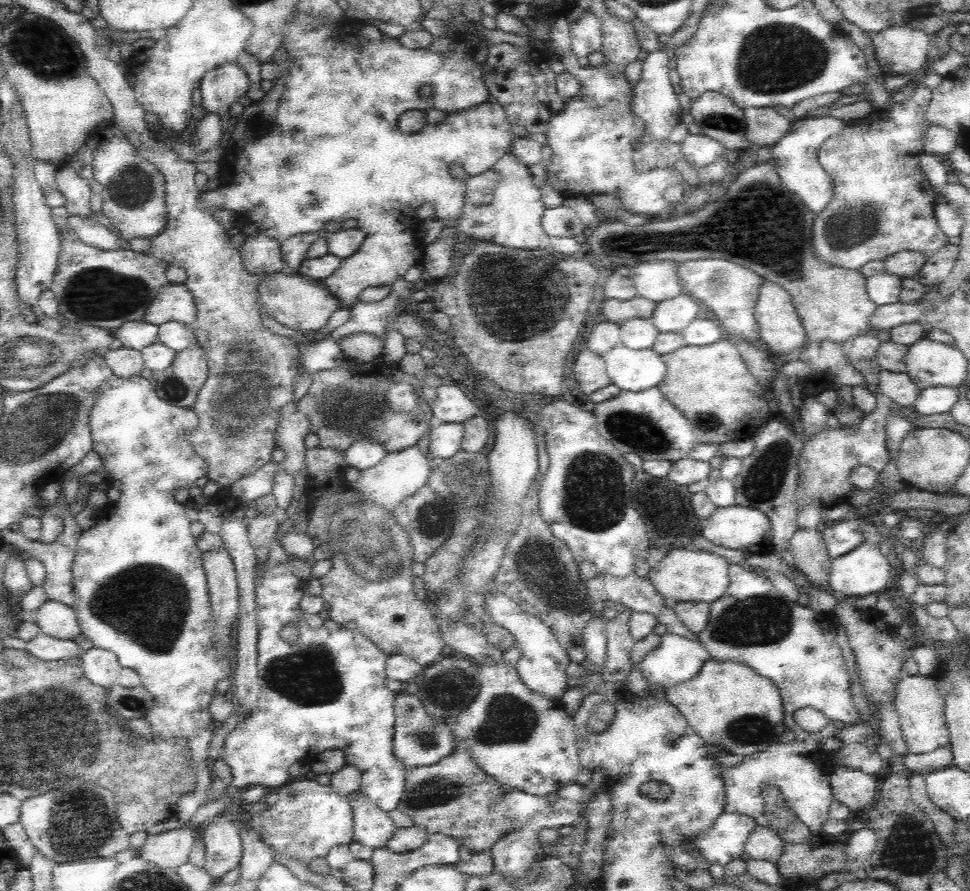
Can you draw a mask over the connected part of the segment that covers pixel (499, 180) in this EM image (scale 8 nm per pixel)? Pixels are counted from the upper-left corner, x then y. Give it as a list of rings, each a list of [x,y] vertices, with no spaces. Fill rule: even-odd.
[[[511,152],[498,159],[492,168],[482,174],[469,176],[465,180],[465,204],[455,225],[456,240],[468,238],[486,240],[508,248],[550,249],[549,237],[542,228],[541,219],[547,210],[540,195],[541,185],[534,182],[530,169],[522,164]]]

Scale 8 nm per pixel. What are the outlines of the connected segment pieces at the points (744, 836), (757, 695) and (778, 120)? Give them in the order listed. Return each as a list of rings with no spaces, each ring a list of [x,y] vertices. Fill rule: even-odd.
[[[726,809],[712,825],[712,830],[704,832],[695,845],[702,858],[712,864],[724,866],[732,859],[740,857],[745,851],[750,832],[756,821],[748,815],[732,813]]]
[[[708,659],[702,666],[696,676],[666,689],[667,700],[685,716],[696,734],[708,746],[714,744],[722,752],[738,754],[740,759],[765,751],[778,742],[778,736],[787,726],[782,698],[772,680],[736,662]]]
[[[771,107],[744,109],[748,146],[771,147],[790,130],[790,122]]]

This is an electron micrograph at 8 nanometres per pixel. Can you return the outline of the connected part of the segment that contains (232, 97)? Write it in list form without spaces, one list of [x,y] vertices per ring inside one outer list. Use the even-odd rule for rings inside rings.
[[[234,61],[209,71],[201,80],[201,106],[229,122],[230,105],[242,99],[250,88],[246,72]]]

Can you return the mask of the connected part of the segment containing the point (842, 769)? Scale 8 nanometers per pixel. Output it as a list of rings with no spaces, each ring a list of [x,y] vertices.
[[[835,766],[829,774],[833,798],[857,811],[872,804],[879,788],[875,775],[846,766]]]

